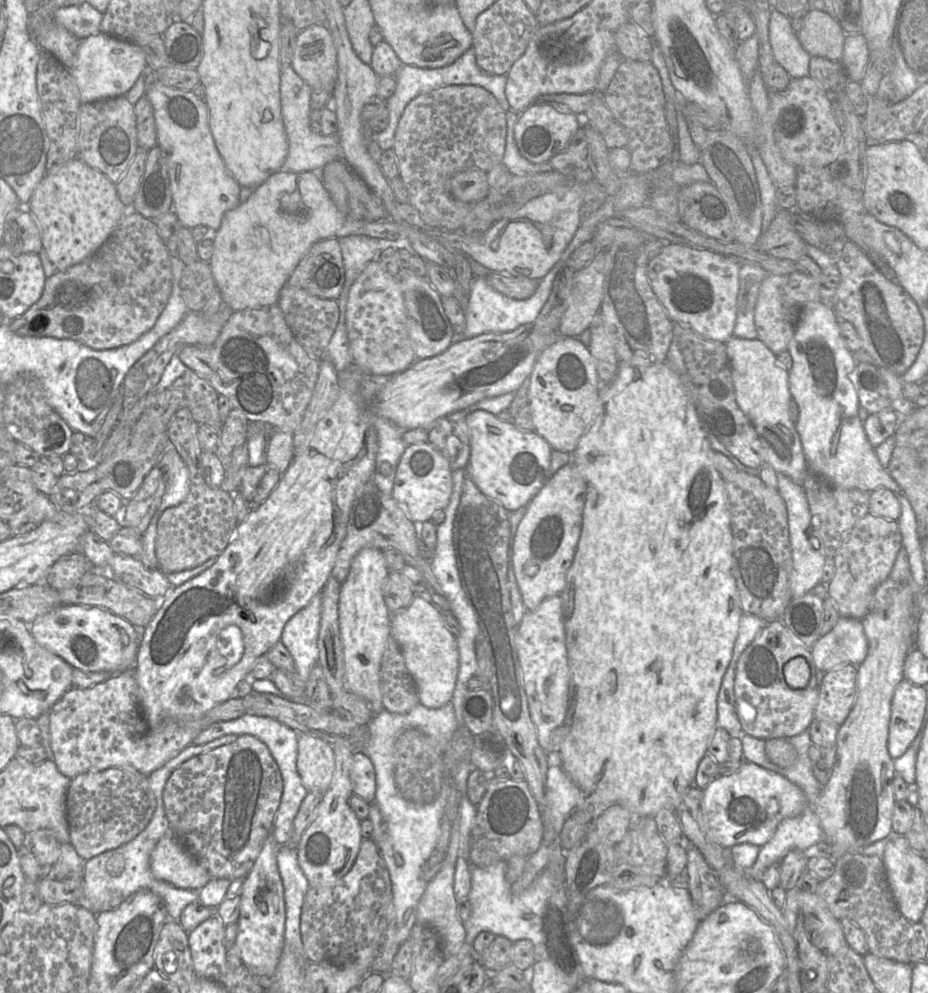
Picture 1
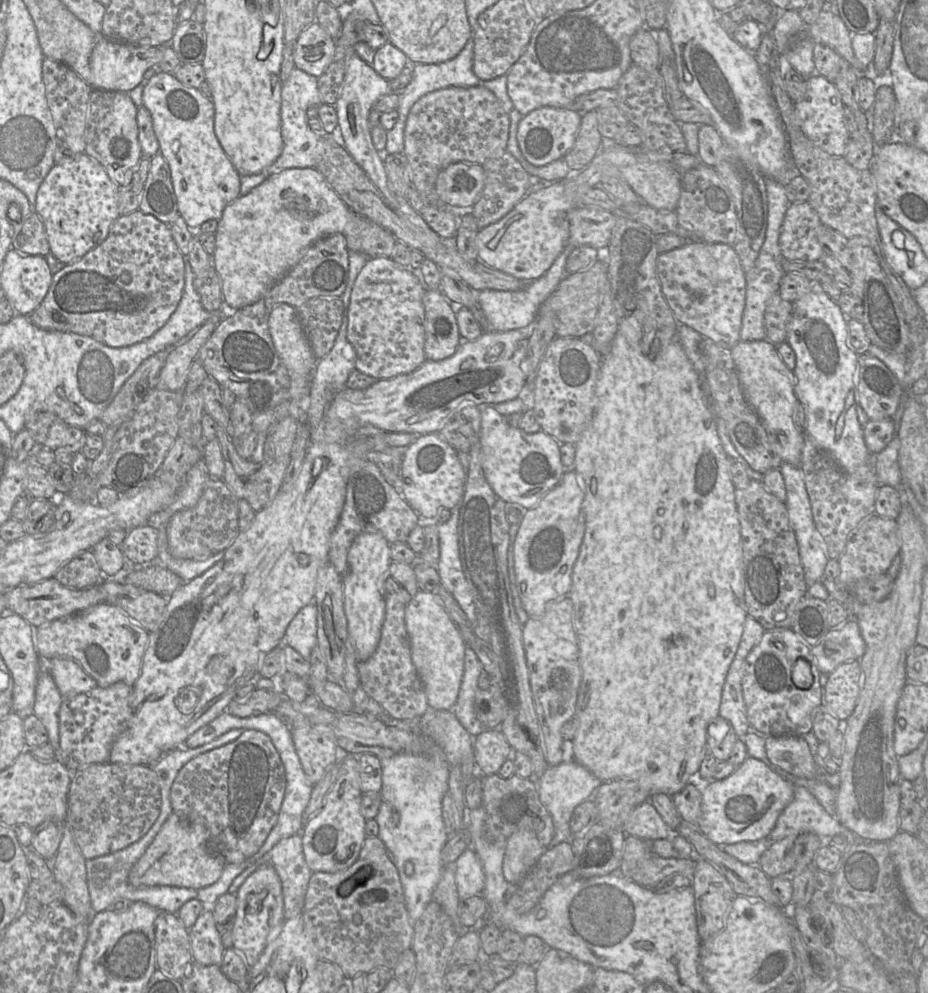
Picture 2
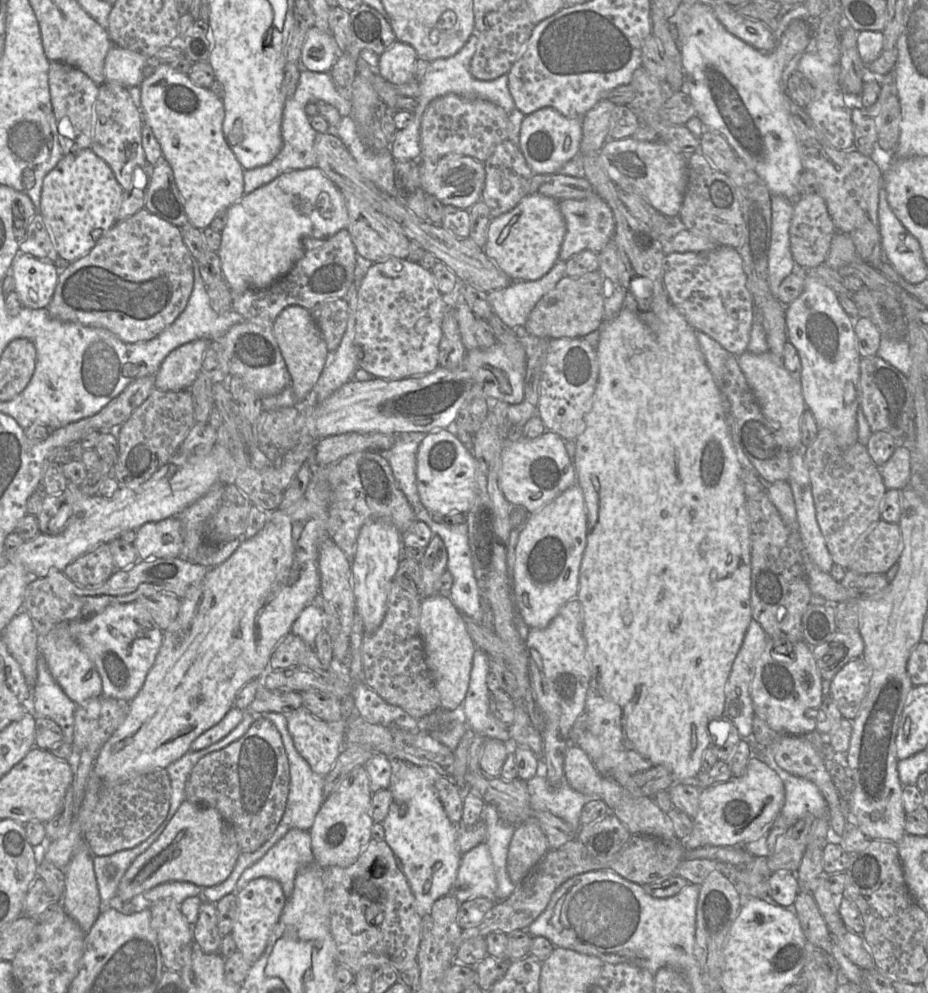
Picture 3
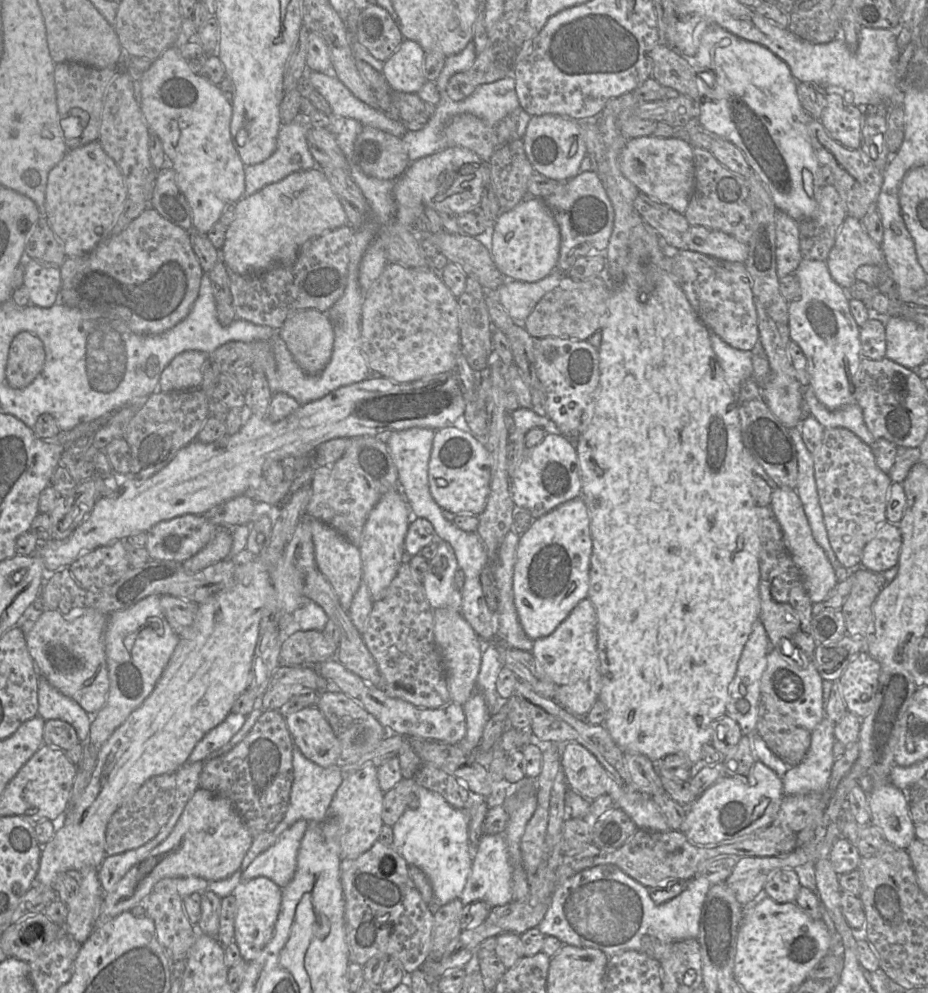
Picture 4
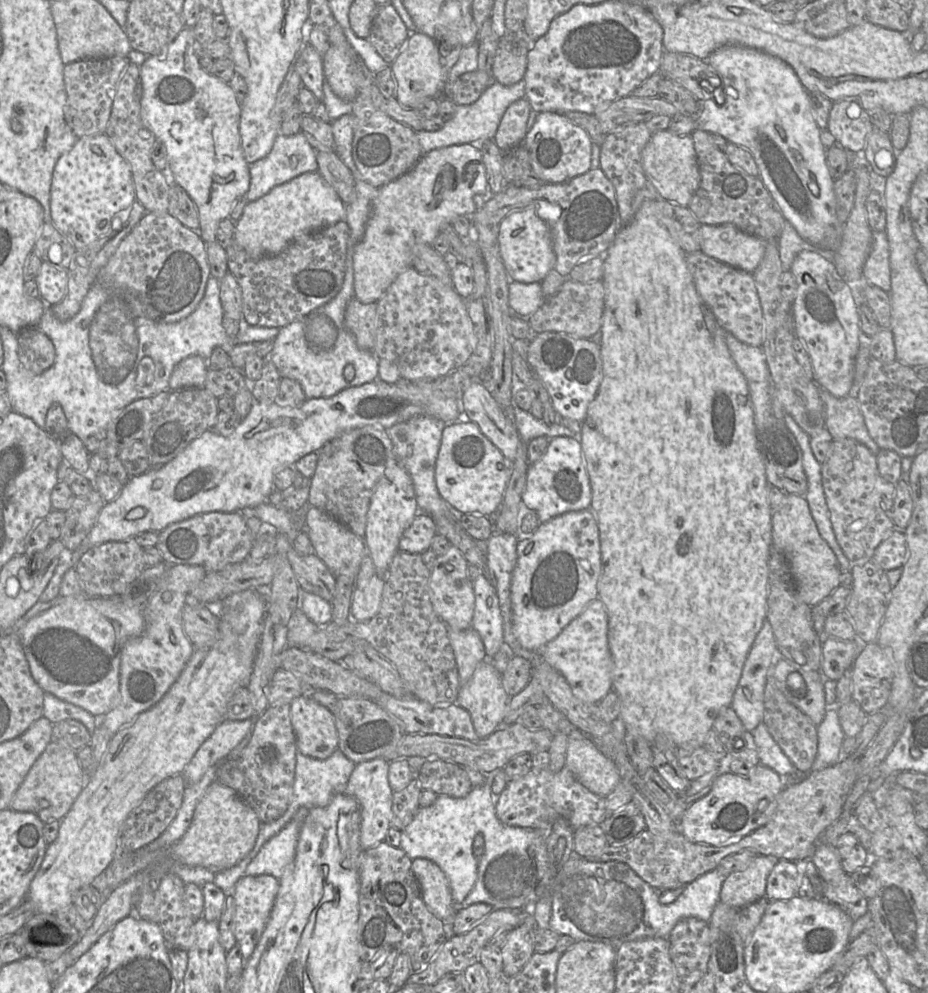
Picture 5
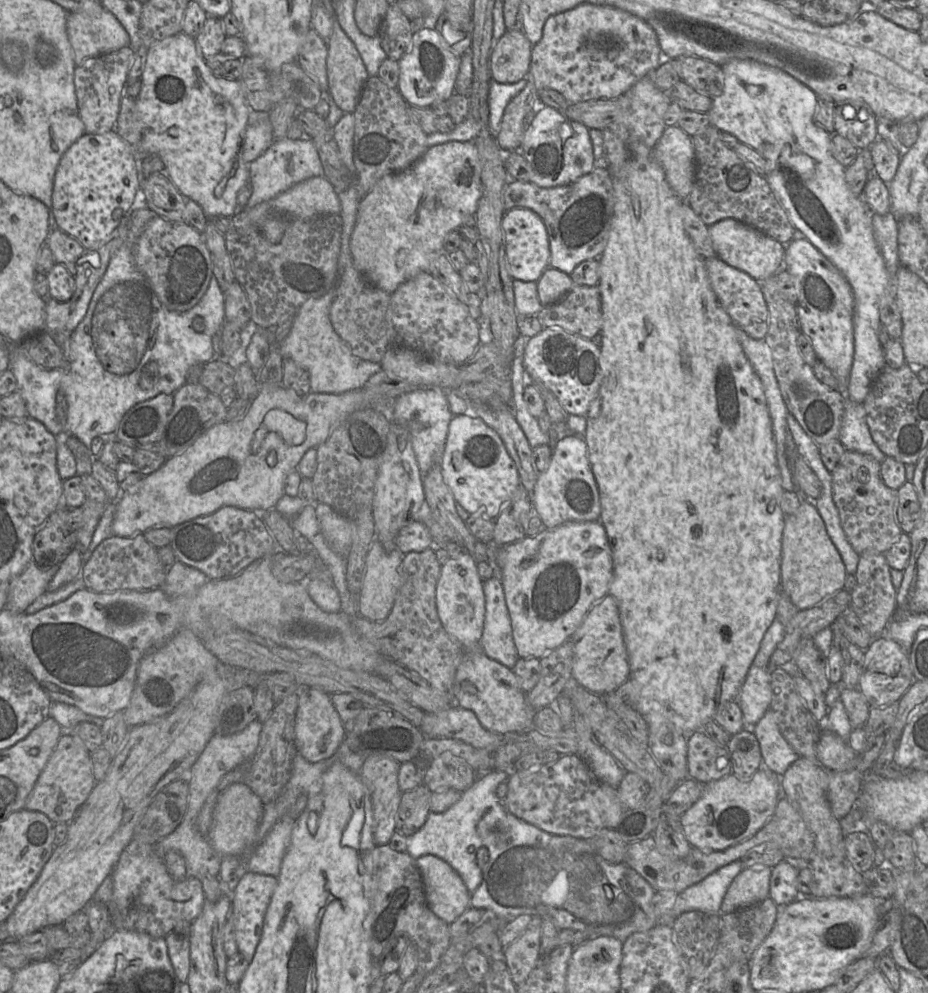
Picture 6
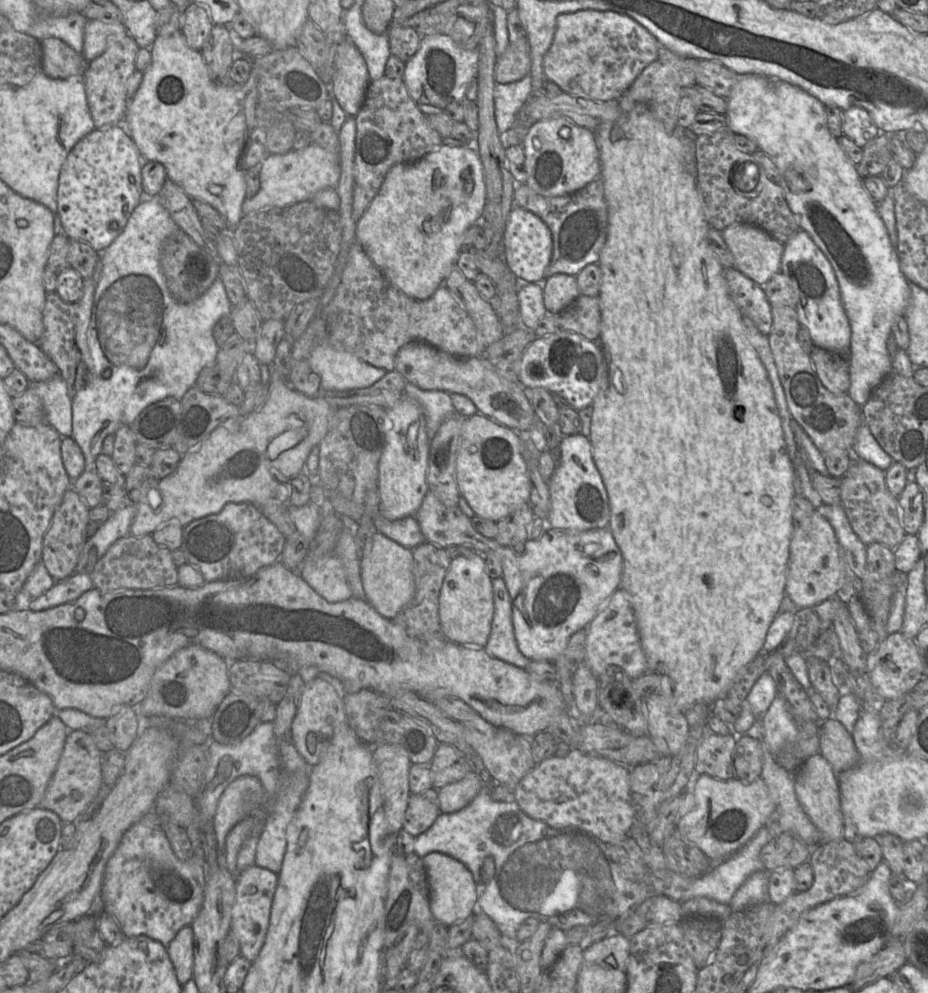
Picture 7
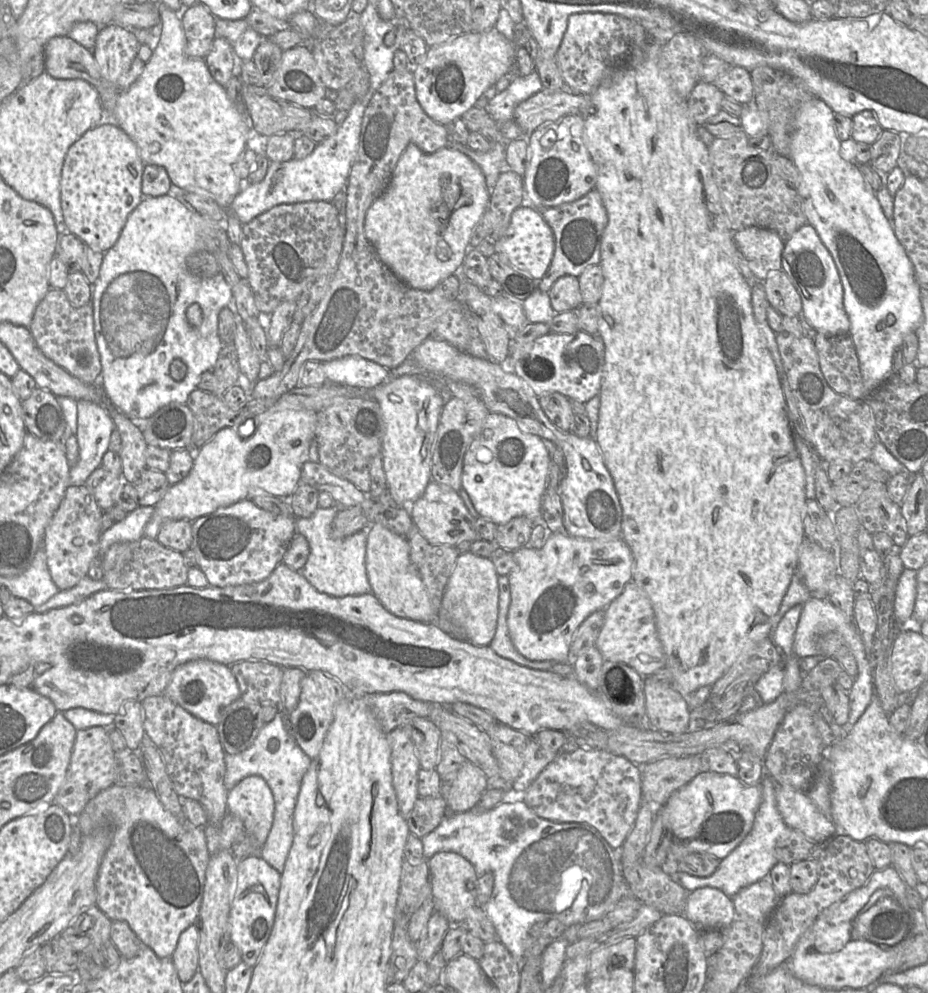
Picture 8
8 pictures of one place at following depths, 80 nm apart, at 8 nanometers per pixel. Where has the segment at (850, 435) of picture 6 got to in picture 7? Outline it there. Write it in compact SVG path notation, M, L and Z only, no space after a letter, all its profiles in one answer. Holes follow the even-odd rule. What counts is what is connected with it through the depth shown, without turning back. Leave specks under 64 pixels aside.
M865 421L857 430L851 452L856 457L868 461L883 471L886 471L894 462L893 458L883 450L874 438Z

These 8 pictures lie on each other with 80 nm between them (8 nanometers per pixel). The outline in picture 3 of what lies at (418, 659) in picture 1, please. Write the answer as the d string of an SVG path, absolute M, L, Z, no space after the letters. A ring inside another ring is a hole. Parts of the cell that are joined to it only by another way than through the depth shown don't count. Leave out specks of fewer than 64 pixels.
M440 593L423 597L420 612L420 634L424 644L428 669L439 692L441 708L459 709L465 699L476 645L469 635L463 614L449 595Z

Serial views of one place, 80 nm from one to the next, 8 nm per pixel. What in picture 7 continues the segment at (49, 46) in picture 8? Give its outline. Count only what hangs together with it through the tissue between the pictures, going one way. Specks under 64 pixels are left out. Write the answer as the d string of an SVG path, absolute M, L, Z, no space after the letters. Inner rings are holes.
M55 37L40 41L42 50L41 69L53 79L66 79L71 76L83 76L89 61L82 53Z

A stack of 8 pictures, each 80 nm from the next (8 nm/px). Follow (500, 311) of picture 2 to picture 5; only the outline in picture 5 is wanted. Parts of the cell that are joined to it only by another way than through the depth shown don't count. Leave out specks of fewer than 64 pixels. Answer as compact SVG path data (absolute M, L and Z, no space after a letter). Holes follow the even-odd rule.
M510 280L508 302L513 315L528 319L543 304L541 282Z

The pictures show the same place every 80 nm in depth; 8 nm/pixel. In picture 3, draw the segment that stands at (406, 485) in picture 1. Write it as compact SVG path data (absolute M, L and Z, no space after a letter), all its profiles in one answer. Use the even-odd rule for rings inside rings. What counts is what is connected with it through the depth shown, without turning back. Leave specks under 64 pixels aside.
M452 428L427 433L419 445L416 457L416 483L422 504L431 512L449 514L467 513L477 495L476 462Z

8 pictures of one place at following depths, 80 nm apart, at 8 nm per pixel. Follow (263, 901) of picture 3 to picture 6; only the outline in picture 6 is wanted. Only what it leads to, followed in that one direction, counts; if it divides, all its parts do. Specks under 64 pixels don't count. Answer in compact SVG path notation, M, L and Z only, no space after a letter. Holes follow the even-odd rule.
M247 871L231 893L236 944L248 962L260 942L266 911L277 885L274 876Z

